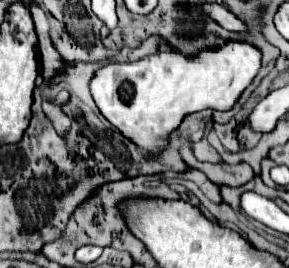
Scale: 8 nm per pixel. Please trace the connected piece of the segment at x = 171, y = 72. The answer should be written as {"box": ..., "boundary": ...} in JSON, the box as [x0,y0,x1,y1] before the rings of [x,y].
{"box":[90,41,260,159],"boundary":[[[228,41],[216,51],[202,51],[198,57],[182,57],[176,51],[164,51],[134,63],[108,63],[96,73],[96,77],[90,83],[90,89],[100,113],[142,151],[142,157],[158,159],[158,151],[168,145],[168,137],[180,127],[186,115],[204,109],[230,111],[240,99],[240,95],[246,91],[246,87],[254,81],[258,71],[260,51],[248,43]]]}

